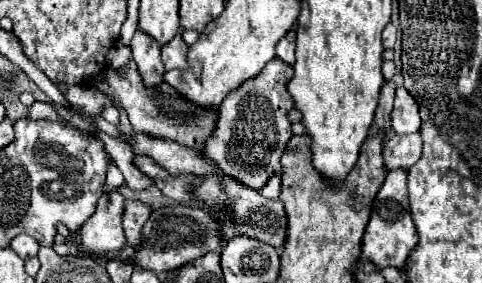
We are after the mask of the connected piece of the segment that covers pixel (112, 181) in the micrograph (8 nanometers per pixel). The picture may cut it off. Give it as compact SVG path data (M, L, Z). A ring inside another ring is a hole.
M111 162L109 170L107 170L107 182L105 182L105 188L103 192L113 192L115 188L119 188L123 184L123 176L119 172L119 168L115 166L115 162Z

